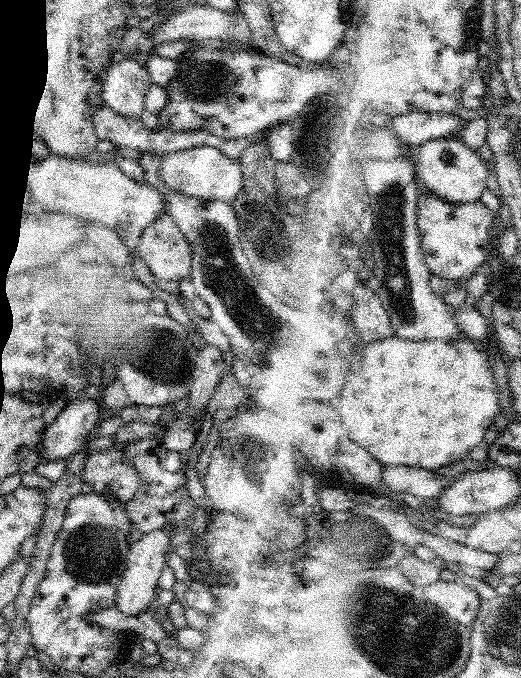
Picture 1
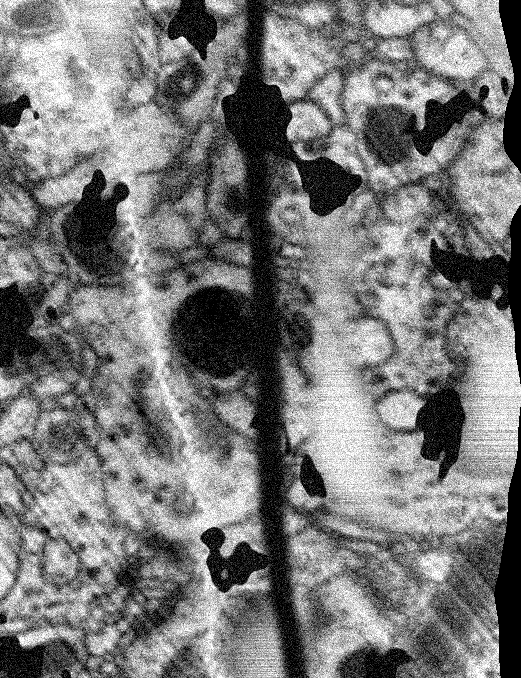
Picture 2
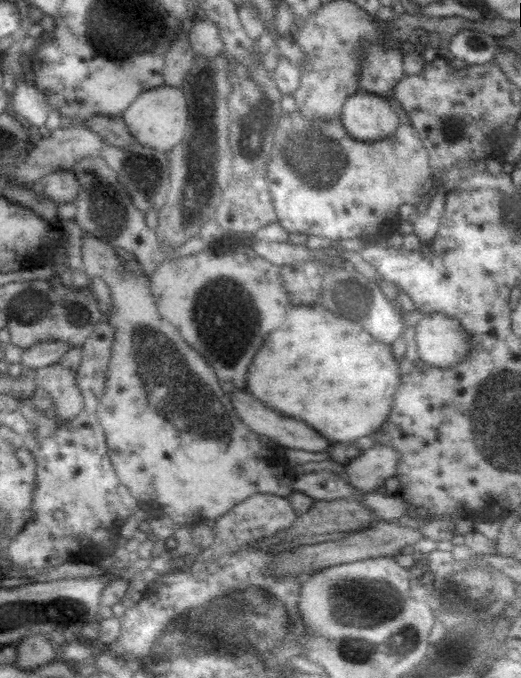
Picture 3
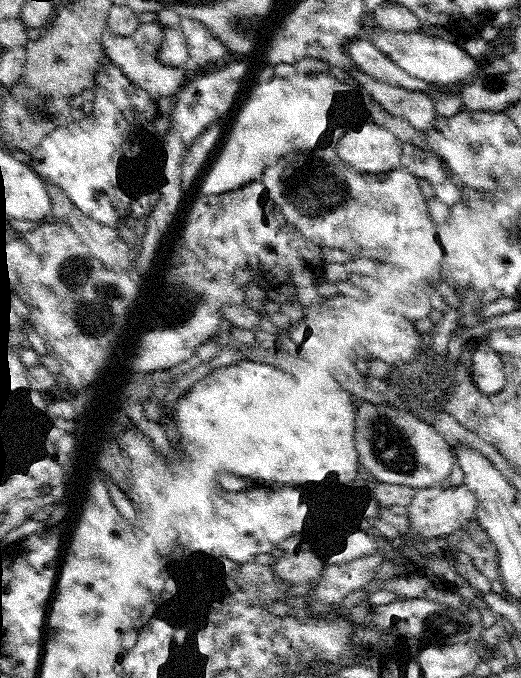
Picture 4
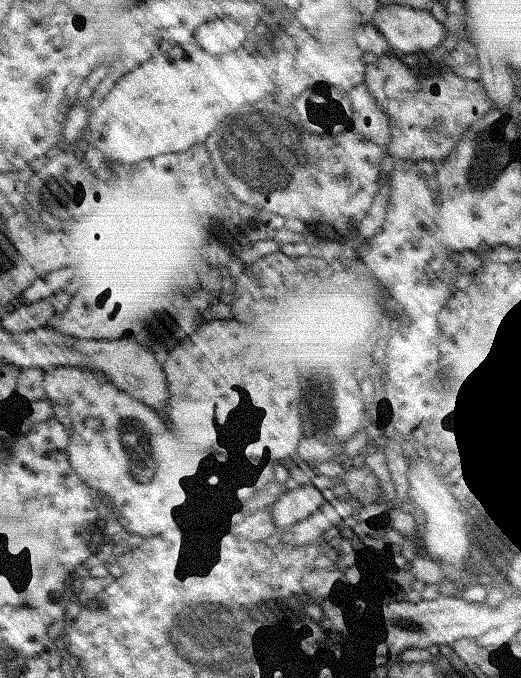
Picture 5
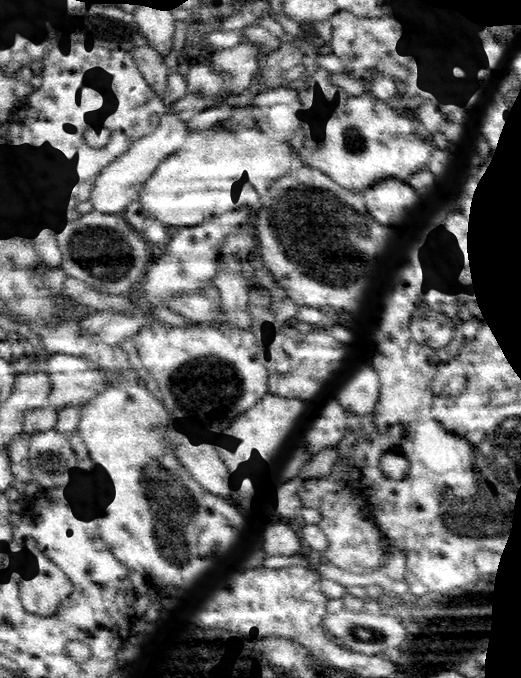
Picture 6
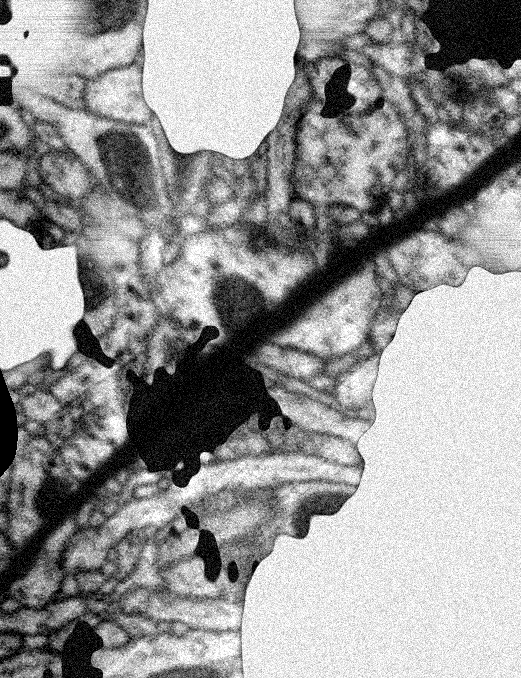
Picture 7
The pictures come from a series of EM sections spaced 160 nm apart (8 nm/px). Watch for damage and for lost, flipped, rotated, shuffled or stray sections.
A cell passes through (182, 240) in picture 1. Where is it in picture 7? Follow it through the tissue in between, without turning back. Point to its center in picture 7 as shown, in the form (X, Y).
(60, 171)

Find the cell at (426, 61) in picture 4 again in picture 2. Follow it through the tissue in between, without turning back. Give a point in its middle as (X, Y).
(458, 57)

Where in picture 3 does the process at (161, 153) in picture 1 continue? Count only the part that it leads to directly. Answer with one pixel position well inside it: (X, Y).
(112, 129)

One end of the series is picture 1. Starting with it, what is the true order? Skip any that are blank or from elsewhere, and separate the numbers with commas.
1, 7, 3, 2, 6, 5, 4

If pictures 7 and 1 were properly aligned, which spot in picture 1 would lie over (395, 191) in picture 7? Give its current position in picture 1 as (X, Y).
(474, 268)

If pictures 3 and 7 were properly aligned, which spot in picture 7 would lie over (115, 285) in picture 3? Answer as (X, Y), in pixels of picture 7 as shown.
(111, 272)

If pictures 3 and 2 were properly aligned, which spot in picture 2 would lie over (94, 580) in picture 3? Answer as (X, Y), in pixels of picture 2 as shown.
(100, 621)

